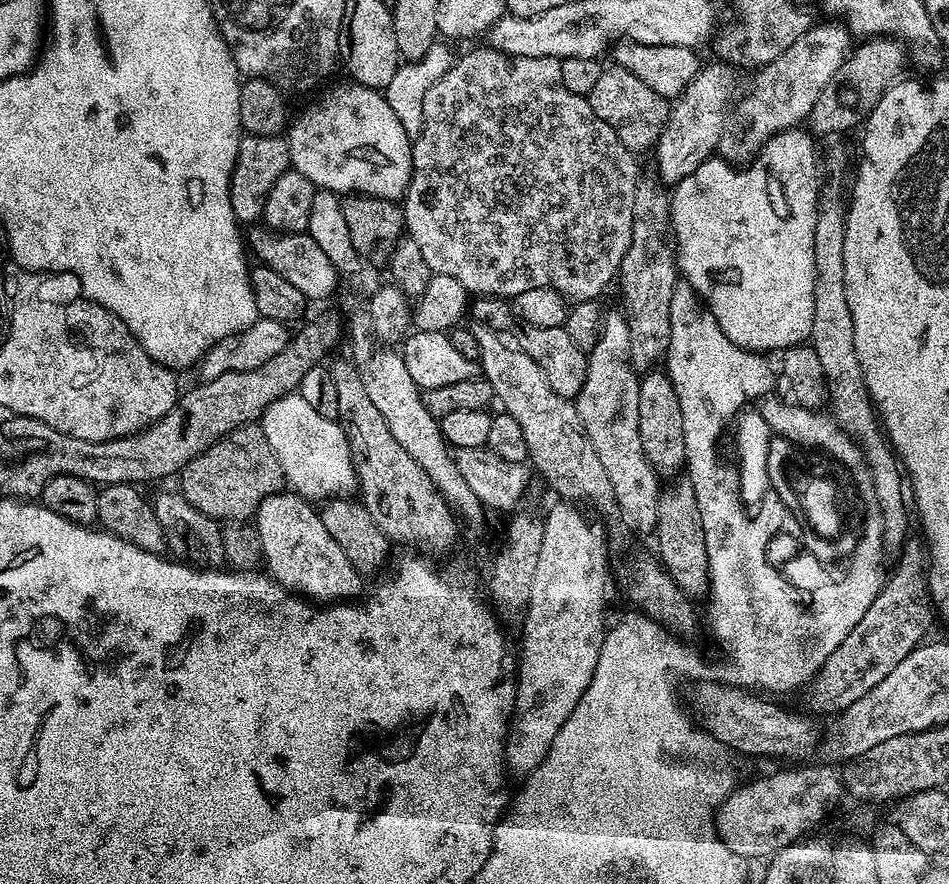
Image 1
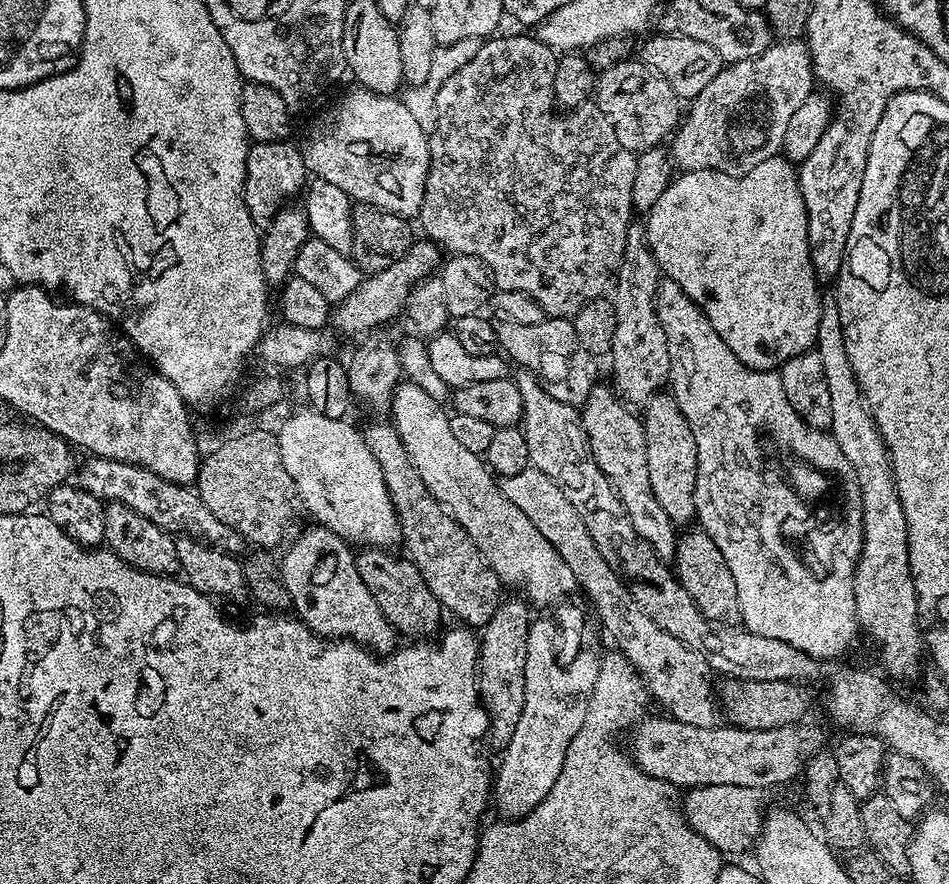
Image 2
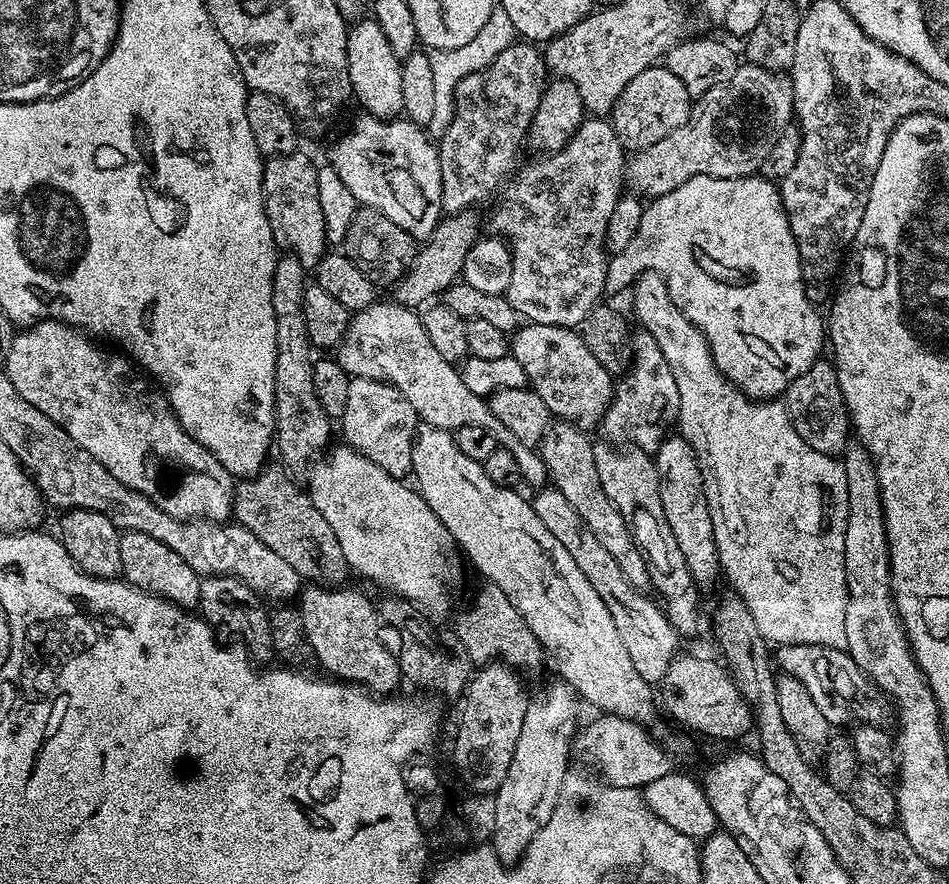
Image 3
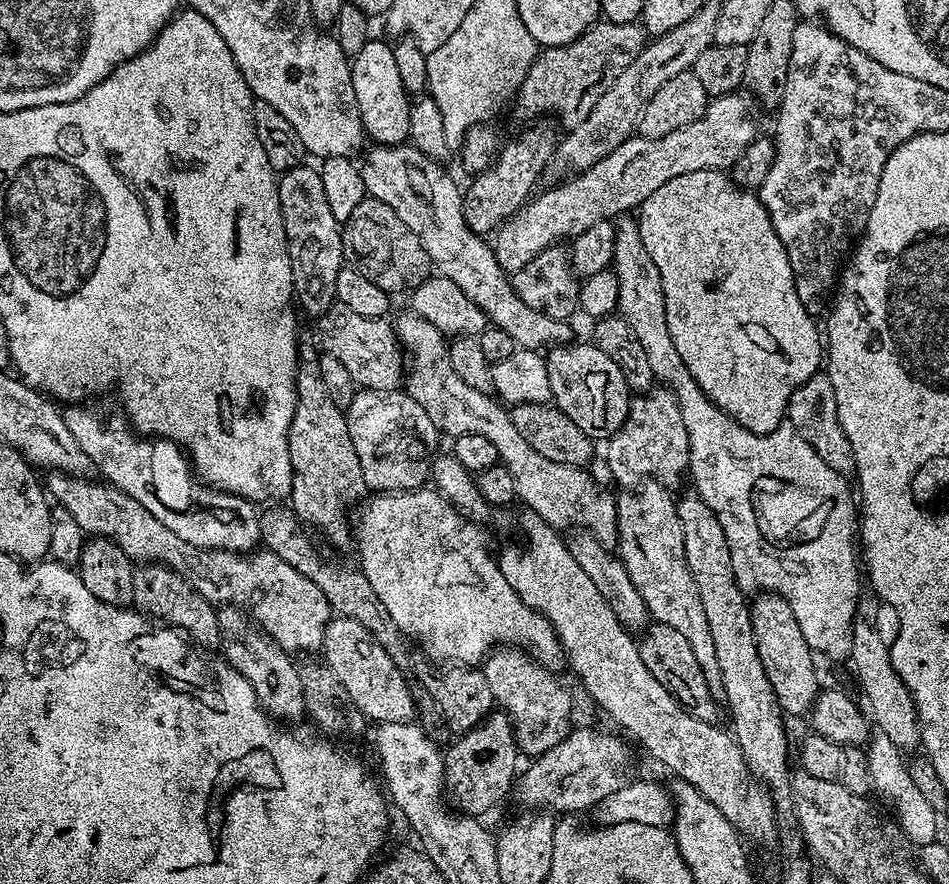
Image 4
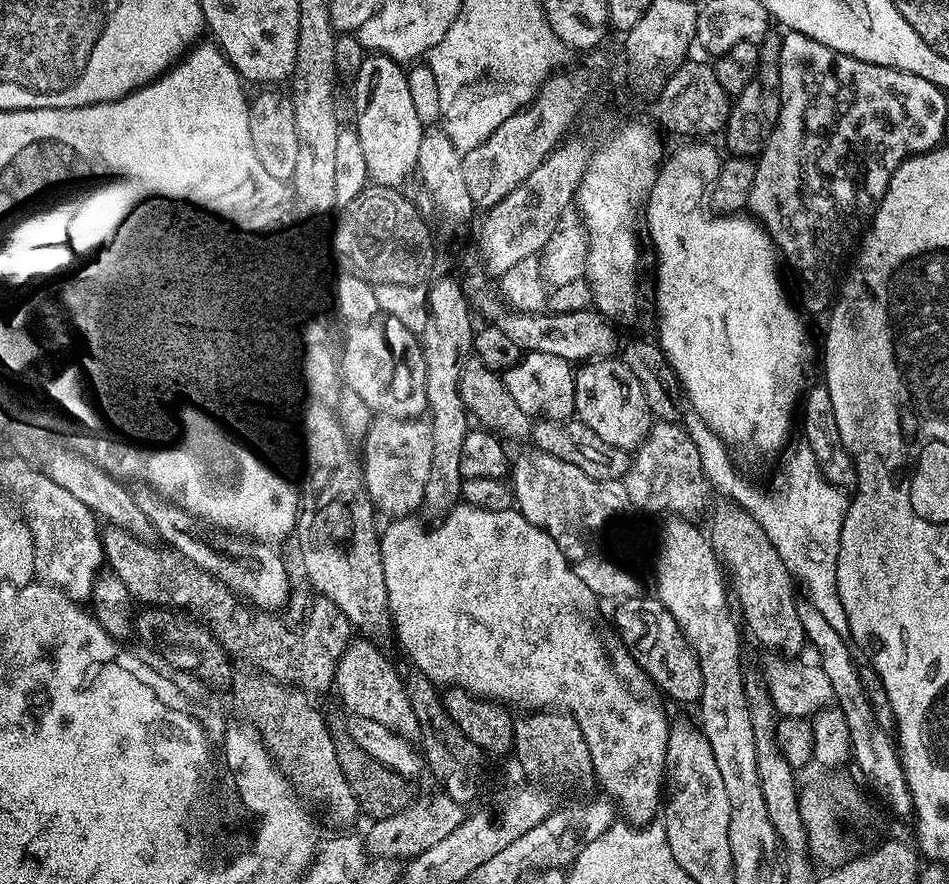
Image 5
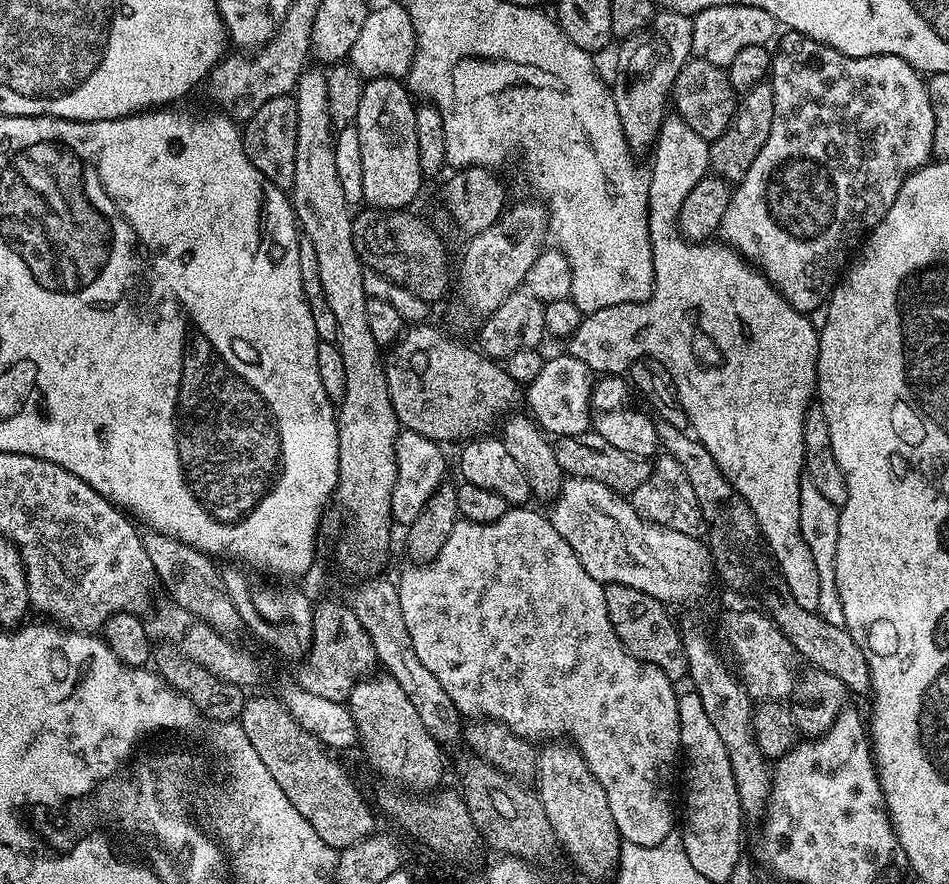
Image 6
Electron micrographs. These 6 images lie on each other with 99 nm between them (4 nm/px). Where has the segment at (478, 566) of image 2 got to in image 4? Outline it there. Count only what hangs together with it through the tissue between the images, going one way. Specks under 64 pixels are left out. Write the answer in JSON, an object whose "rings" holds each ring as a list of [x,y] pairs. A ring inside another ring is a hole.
{"rings":[[[497,646],[484,657],[482,671],[490,682],[492,699],[512,723],[517,749],[528,758],[541,756],[567,738],[572,721],[572,696],[551,667],[533,658],[523,648]]]}

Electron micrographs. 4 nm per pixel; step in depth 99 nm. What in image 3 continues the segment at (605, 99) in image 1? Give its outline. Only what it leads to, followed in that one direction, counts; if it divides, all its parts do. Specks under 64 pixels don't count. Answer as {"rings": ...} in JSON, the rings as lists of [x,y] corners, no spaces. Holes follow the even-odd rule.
{"rings":[[[653,66],[642,70],[642,74],[638,74],[638,78],[630,78],[630,82],[624,87],[622,94],[618,94],[618,98],[614,102],[610,113],[610,123],[612,129],[616,131],[616,137],[620,139],[620,143],[629,153],[635,154],[641,152],[643,148],[654,146],[654,142],[662,142],[662,138],[666,138],[666,134],[678,130],[678,126],[685,124],[688,115],[692,113],[693,103],[694,97],[688,93],[682,78],[678,78],[678,74],[674,74],[663,66]]]}

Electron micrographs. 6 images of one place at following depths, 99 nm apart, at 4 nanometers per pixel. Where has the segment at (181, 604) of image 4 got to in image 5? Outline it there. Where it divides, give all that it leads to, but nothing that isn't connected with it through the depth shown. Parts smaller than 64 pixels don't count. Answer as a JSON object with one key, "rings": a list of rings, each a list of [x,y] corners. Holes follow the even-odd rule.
{"rings":[[[148,606],[143,611],[144,613],[141,616],[139,613],[134,620],[134,632],[137,637],[140,635],[141,645],[151,645],[152,636],[156,636],[155,651],[159,652],[160,657],[177,673],[193,672],[196,675],[193,677],[209,689],[231,689],[233,661],[226,649],[218,642],[218,638],[214,638],[214,634],[205,624],[200,623],[196,617],[189,616],[187,612],[175,608]]]}

